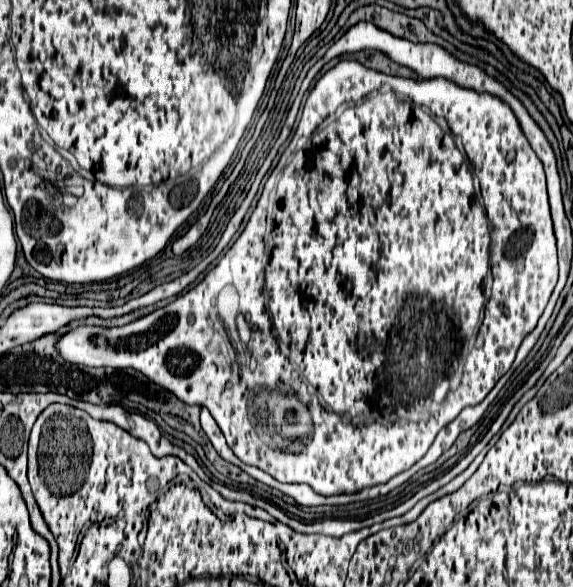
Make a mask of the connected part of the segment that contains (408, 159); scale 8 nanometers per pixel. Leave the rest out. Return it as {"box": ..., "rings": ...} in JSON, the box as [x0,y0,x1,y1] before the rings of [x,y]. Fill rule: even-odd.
{"box":[57,60,557,496],"rings":[[[341,60],[335,68],[327,70],[319,78],[315,88],[311,90],[296,132],[281,155],[276,168],[269,175],[244,231],[235,240],[233,248],[203,278],[203,282],[197,284],[195,288],[191,288],[189,292],[185,292],[183,296],[179,296],[169,306],[159,308],[159,310],[151,312],[149,316],[143,316],[127,326],[121,326],[121,328],[79,326],[61,338],[57,348],[69,364],[135,368],[137,372],[145,372],[145,376],[149,380],[155,380],[155,384],[159,382],[161,388],[167,388],[169,392],[179,396],[179,400],[183,400],[185,404],[205,406],[211,412],[211,416],[215,418],[215,422],[219,424],[219,428],[223,430],[227,444],[235,452],[235,456],[245,464],[251,464],[251,466],[257,466],[257,468],[269,472],[279,482],[289,482],[289,484],[303,482],[303,484],[309,484],[315,492],[319,492],[323,496],[333,496],[333,494],[343,494],[343,492],[351,494],[351,492],[359,492],[367,486],[383,484],[383,482],[391,480],[395,474],[411,468],[417,460],[421,460],[425,456],[425,452],[433,444],[437,432],[441,430],[439,424],[447,426],[463,408],[479,404],[493,390],[497,380],[511,368],[521,340],[537,326],[537,320],[543,314],[547,300],[555,288],[555,280],[557,280],[557,248],[555,248],[555,234],[553,234],[553,224],[551,224],[551,216],[549,216],[549,198],[547,198],[543,164],[539,164],[539,158],[535,156],[533,148],[527,144],[527,138],[519,130],[519,122],[515,120],[515,114],[511,112],[511,108],[507,108],[507,104],[499,102],[495,96],[477,94],[477,92],[459,88],[457,84],[451,84],[449,80],[443,80],[443,78],[433,78],[433,80],[397,78],[397,76],[387,76],[387,74],[369,70],[355,60]],[[341,106],[349,106],[349,108],[339,112]],[[423,108],[427,108],[431,114],[447,120],[452,138],[447,138],[447,134],[443,134],[439,124],[433,120],[433,116],[427,114]],[[454,136],[461,138],[467,158],[473,164],[475,176],[479,178],[483,204],[479,198],[475,198],[471,164],[455,148]],[[483,206],[485,206],[487,214],[483,212]],[[234,288],[237,288],[237,292],[239,292],[240,312],[236,324],[240,339],[242,342],[250,340],[247,344],[245,366],[241,366],[235,360],[237,359],[236,350],[227,338],[227,332],[223,332],[223,324],[215,303],[221,291],[225,289],[229,291]],[[249,324],[257,326],[253,332],[256,334],[252,334]],[[252,357],[257,361],[257,372],[254,373],[248,366]],[[256,374],[260,374],[260,378],[263,380],[279,380],[279,378],[285,380],[284,383],[290,385],[294,392],[283,392],[283,394],[287,394],[287,396],[299,395],[299,400],[305,398],[303,404],[306,403],[309,406],[315,430],[311,432],[309,438],[299,436],[295,440],[293,438],[287,440],[285,452],[275,452],[271,446],[267,446],[257,436],[257,432],[253,428],[251,416],[255,416],[253,410],[257,410],[255,400],[259,394],[253,394],[251,386],[247,385],[255,383]]]}

